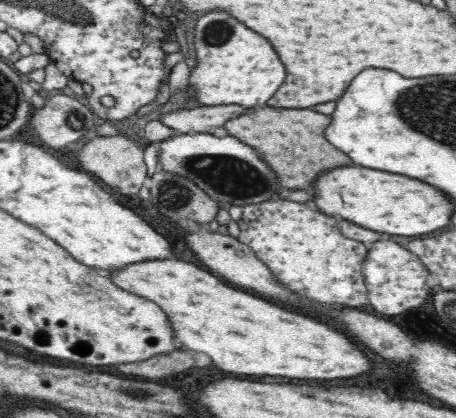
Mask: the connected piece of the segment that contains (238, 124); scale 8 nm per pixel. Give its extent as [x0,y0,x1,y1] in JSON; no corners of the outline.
[221,108,351,190]

